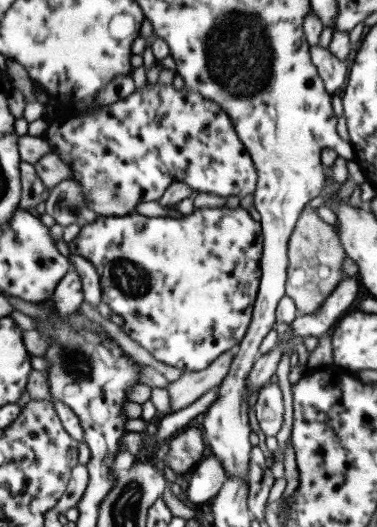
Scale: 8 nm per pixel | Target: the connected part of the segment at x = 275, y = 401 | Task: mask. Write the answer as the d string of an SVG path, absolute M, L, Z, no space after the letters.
M278 383L262 386L254 407L254 415L258 418L260 431L268 437L275 436L284 423L284 412L282 390Z

